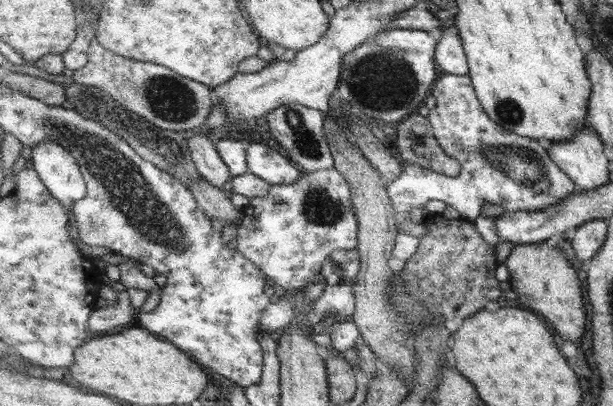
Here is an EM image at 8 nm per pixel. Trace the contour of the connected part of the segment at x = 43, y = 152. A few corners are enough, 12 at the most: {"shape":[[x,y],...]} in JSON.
{"shape":[[55,141],[31,151],[44,185],[70,211],[88,195],[76,157]]}

